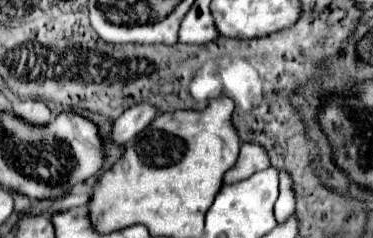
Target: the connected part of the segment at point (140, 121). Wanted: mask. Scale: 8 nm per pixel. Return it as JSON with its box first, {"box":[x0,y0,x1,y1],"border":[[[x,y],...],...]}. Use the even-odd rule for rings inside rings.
{"box":[109,104,157,146],"border":[[[137,104],[125,110],[119,118],[113,120],[113,128],[109,134],[109,140],[115,146],[125,146],[131,138],[135,138],[143,128],[147,128],[153,118],[157,116],[157,110],[151,104]]]}

